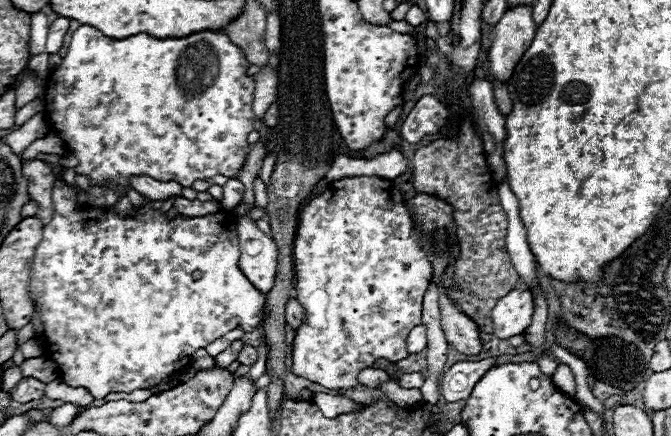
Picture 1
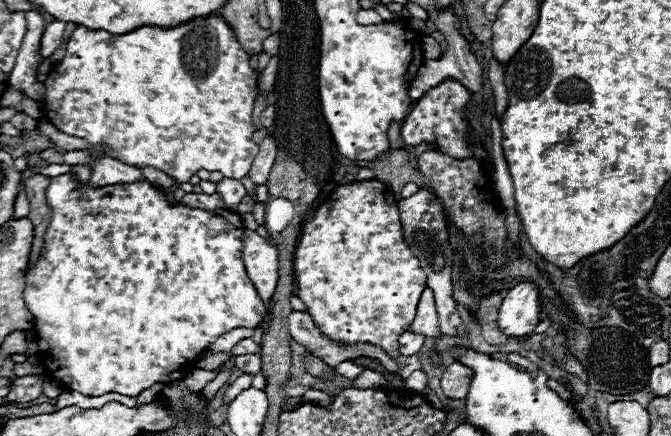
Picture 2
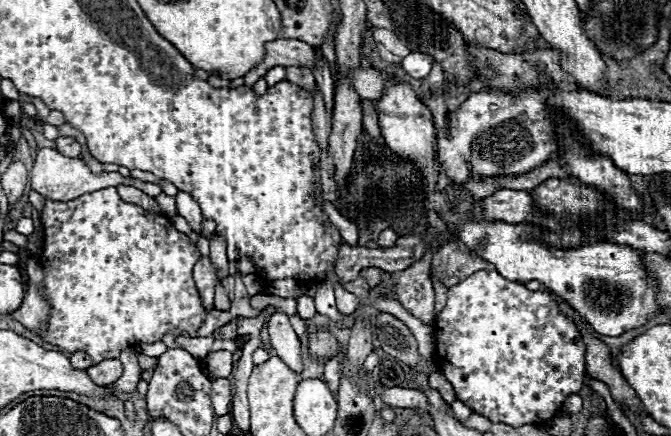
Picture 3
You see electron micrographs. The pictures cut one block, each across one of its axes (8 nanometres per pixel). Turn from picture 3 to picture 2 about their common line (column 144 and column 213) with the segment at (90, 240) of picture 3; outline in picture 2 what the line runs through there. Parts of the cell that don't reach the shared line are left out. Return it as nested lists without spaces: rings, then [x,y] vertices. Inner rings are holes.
[[[62,174],[52,178],[48,186],[48,206],[52,210],[50,224],[44,234],[44,246],[40,258],[26,272],[26,288],[24,300],[28,310],[34,314],[36,342],[40,348],[40,356],[48,376],[58,380],[64,388],[86,394],[86,396],[102,396],[108,392],[118,392],[124,396],[138,396],[142,390],[150,388],[156,382],[172,382],[182,380],[194,368],[196,356],[204,352],[212,342],[234,328],[254,328],[266,318],[266,304],[258,296],[254,284],[250,282],[246,268],[242,264],[242,220],[236,212],[218,208],[212,212],[188,208],[188,206],[170,206],[168,200],[154,188],[150,182],[140,182],[140,186],[102,186],[92,190],[88,184],[80,184],[72,178],[72,174]]]

